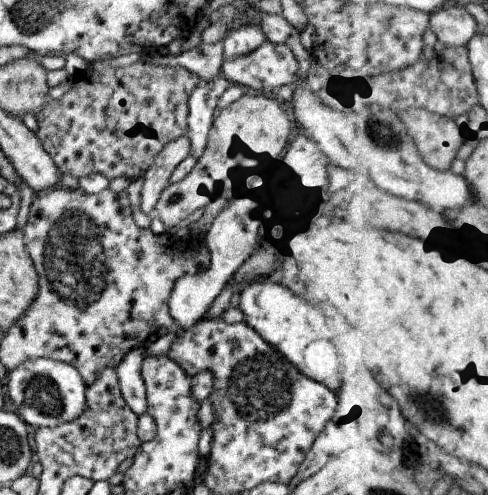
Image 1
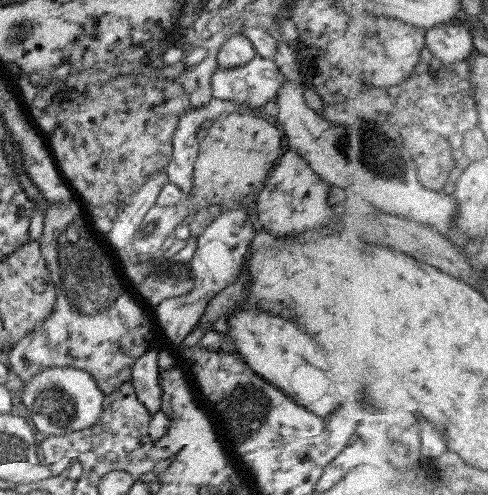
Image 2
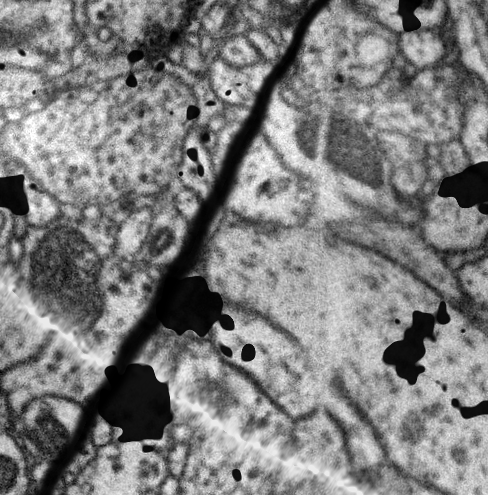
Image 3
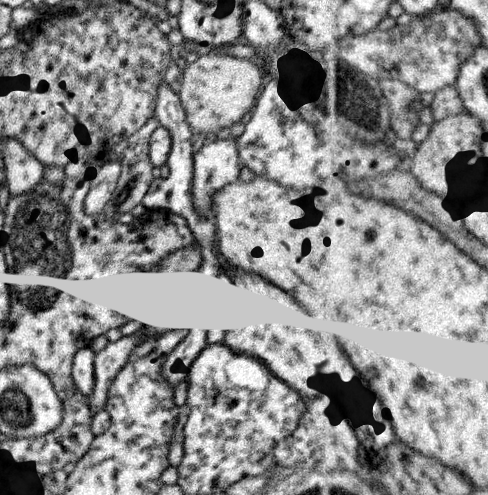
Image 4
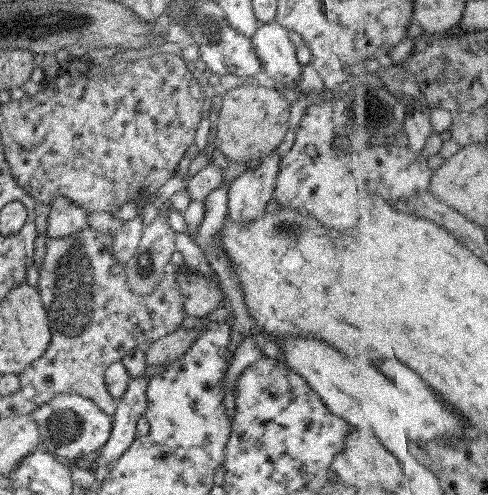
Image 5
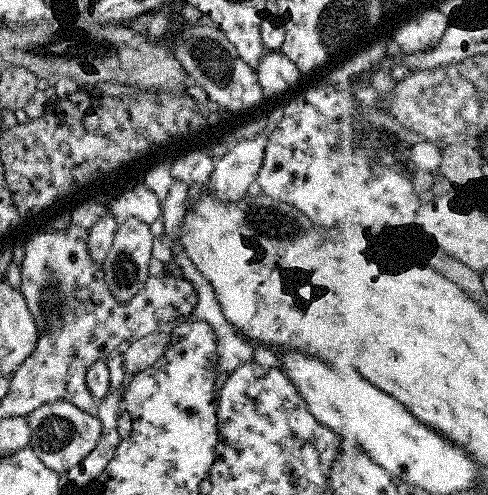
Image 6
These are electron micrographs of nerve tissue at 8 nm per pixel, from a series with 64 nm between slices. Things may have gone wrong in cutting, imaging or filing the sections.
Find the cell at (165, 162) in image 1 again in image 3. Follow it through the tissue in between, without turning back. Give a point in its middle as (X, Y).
(130, 234)

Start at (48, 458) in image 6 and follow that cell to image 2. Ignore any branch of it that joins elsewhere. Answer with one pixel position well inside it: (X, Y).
(58, 400)

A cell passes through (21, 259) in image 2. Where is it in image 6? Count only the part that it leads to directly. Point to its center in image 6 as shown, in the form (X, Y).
(1, 333)

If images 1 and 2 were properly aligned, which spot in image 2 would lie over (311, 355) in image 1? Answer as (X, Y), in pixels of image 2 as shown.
(298, 377)

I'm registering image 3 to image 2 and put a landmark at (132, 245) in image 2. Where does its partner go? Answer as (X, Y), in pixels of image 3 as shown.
(147, 248)

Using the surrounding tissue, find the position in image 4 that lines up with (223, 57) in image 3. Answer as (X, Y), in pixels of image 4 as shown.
(196, 4)

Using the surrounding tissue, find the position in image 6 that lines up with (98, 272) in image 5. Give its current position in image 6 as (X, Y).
(78, 264)

